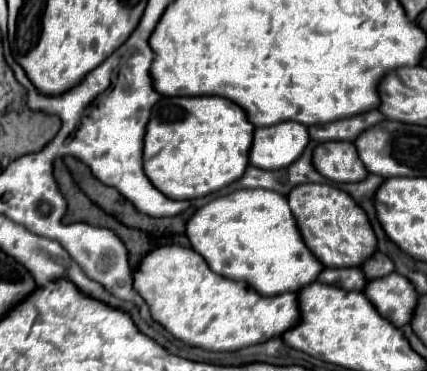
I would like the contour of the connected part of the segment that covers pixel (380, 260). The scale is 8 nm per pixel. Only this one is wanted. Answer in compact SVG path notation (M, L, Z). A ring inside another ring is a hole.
M373 253L361 267L361 271L365 273L367 279L375 279L375 277L383 277L385 273L393 273L393 265L391 259L387 259L383 253Z

